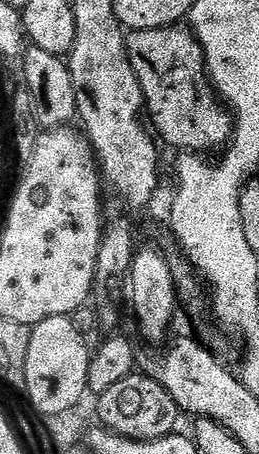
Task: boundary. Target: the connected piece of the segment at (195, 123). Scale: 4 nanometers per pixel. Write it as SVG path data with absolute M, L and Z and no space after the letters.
M175 25L154 30L132 31L127 38L129 59L135 68L135 76L139 80L141 90L145 93L145 105L152 129L159 135L160 141L178 146L176 149L181 152L213 152L209 150L217 149L220 151L233 136L233 116L207 77L205 53L199 40L192 29L181 29L180 25Z

